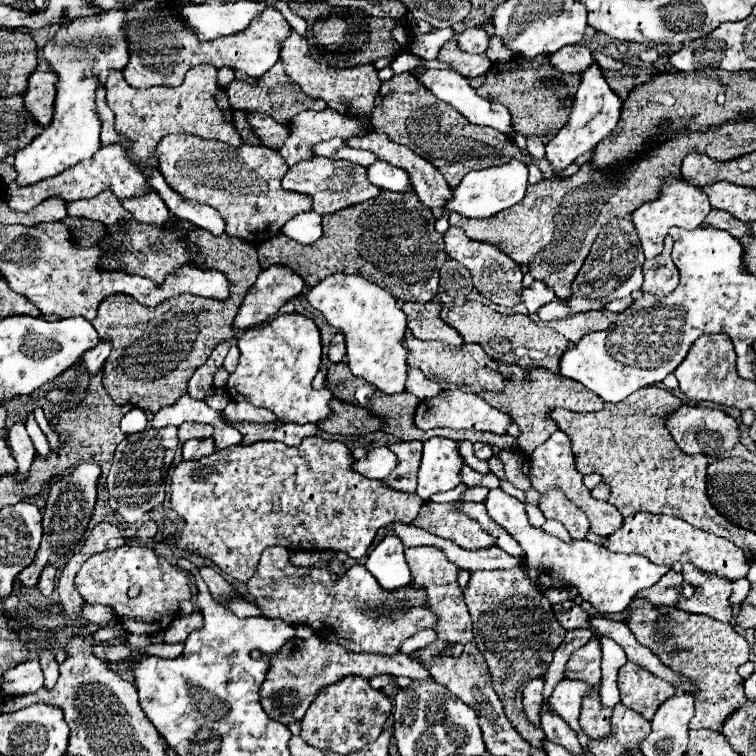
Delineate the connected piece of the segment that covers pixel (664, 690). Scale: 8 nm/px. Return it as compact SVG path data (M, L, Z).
M626 662L618 672L618 688L622 704L640 712L646 720L652 720L656 708L674 696L674 686L646 672L634 662Z

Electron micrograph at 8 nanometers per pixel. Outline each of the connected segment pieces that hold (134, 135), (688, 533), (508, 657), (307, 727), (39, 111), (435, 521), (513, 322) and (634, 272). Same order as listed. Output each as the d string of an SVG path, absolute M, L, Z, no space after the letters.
M210 64L194 66L186 72L184 82L176 88L152 86L152 88L136 90L130 84L126 84L122 72L110 70L106 80L106 90L108 90L106 100L116 116L116 132L130 140L130 148L122 148L122 144L102 146L90 160L82 160L74 164L74 168L68 168L58 176L46 178L40 184L32 184L34 188L24 188L12 182L6 192L8 206L14 210L30 212L40 202L52 196L60 196L66 202L74 202L82 198L92 198L106 188L112 190L120 202L128 198L144 196L146 192L152 190L152 186L148 184L140 164L148 168L158 168L158 156L156 156L158 140L170 134L196 134L200 138L218 140L238 148L242 144L242 138L232 120L234 110L230 108L226 90L222 90L216 76L218 76L218 68Z
M638 512L634 516L626 516L624 524L618 532L610 534L606 548L610 552L624 552L624 554L640 554L646 556L650 562L672 568L674 562L692 562L696 568L704 572L716 572L718 576L726 576L728 580L738 580L748 574L750 562L744 552L734 546L730 540L694 528L692 524L662 514Z
M524 568L512 570L480 570L472 572L464 588L464 602L474 622L474 638L478 650L486 658L492 674L492 684L504 704L504 712L514 730L532 746L542 746L544 732L528 722L522 708L522 690L536 676L544 676L554 650L562 644L566 630L558 624L552 604L534 588Z
M346 676L330 686L326 686L304 714L302 738L318 750L332 750L338 754L352 754L372 744L384 730L392 714L392 700L370 686L368 678Z
M36 70L30 76L28 90L24 94L26 108L32 112L40 126L48 126L54 118L54 96L56 96L56 72Z
M424 502L422 512L416 516L412 524L434 536L452 540L454 544L466 550L478 550L494 544L492 536L486 534L476 520L458 512L454 504Z
M466 300L460 304L458 302L442 304L440 316L446 324L450 324L452 328L458 330L458 334L464 338L464 342L476 342L494 360L514 362L514 364L520 364L522 368L544 366L550 372L558 372L558 360L560 360L562 352L568 348L568 340L562 334L554 332L548 326L536 324L530 316L524 316L524 314L506 316L506 314L500 314L500 312L488 308L482 302Z
M630 218L612 220L596 238L596 244L592 246L588 260L582 264L578 276L572 284L572 296L570 300L552 300L550 306L542 306L536 314L540 320L564 320L572 314L590 312L590 310L604 310L604 306L612 300L630 296L632 292L640 290L642 286L642 264L644 254L636 236L636 230L630 222Z

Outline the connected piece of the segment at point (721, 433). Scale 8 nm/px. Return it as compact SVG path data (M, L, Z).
M684 404L678 412L674 412L666 420L666 426L670 428L680 450L686 452L686 454L704 454L708 458L718 458L724 452L732 450L740 442L738 422L720 408L704 408L704 406Z

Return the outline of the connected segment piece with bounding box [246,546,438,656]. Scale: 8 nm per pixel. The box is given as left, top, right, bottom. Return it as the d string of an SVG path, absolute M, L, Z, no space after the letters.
M270 546L266 552L262 552L262 558L258 562L258 568L254 576L246 582L248 594L254 600L254 604L260 608L264 616L280 618L290 626L306 624L314 630L314 634L326 642L336 642L342 648L348 648L350 652L370 652L380 656L392 656L400 652L400 644L414 636L420 630L434 628L438 616L430 610L426 604L426 590L416 588L412 582L406 588L398 588L394 592L382 592L378 588L378 582L374 576L366 570L362 564L354 564L346 574L332 580L332 574L326 568L308 566L308 568L296 568L290 558L288 550L284 546Z

